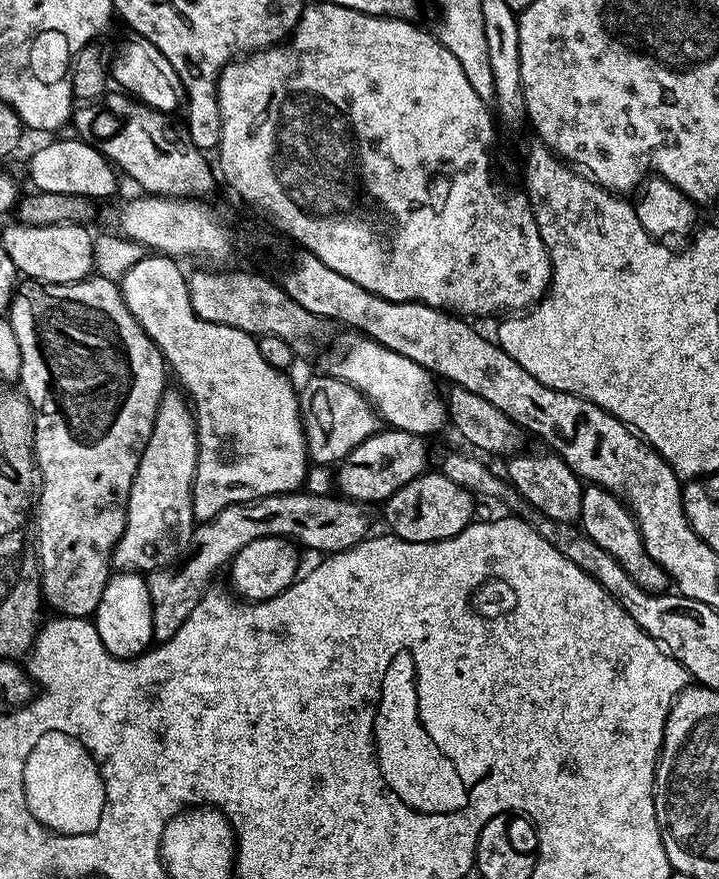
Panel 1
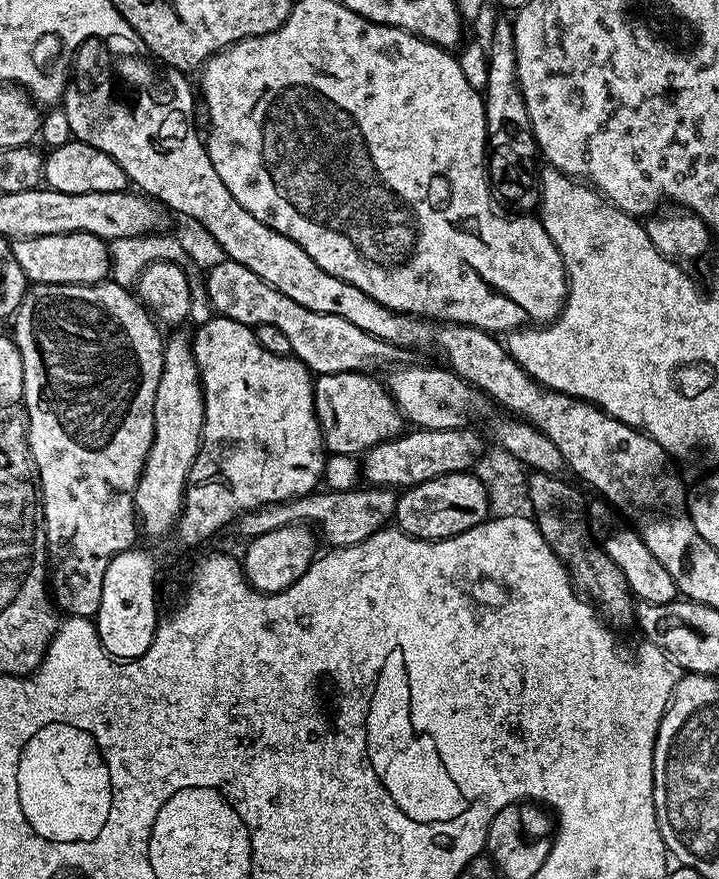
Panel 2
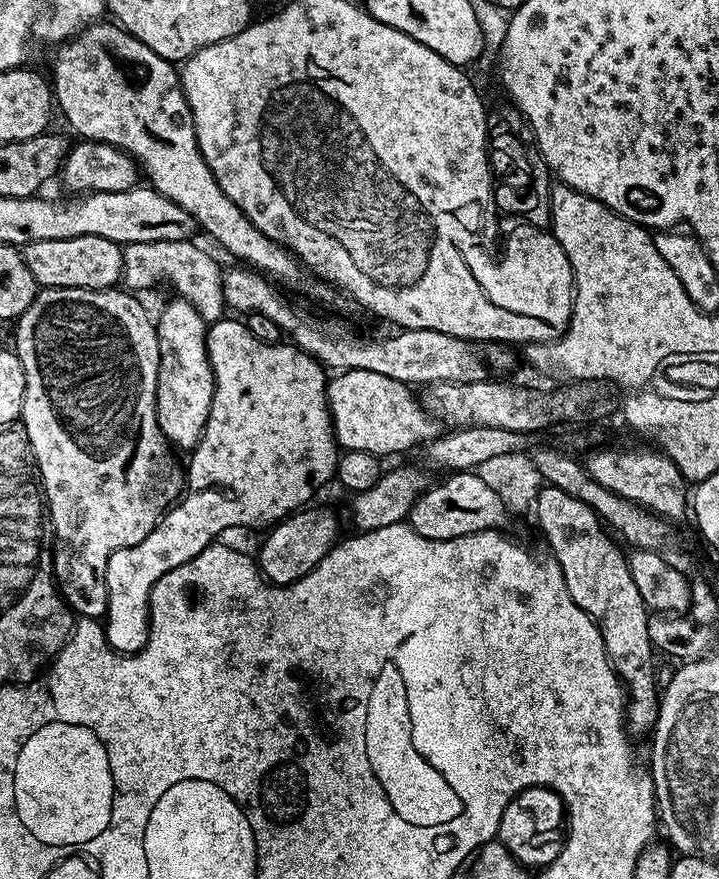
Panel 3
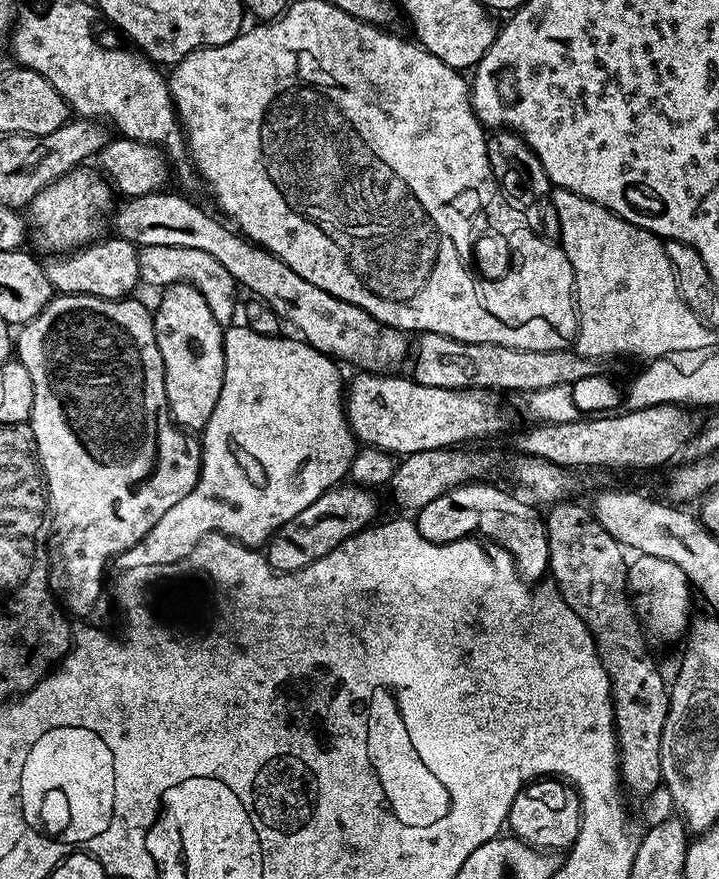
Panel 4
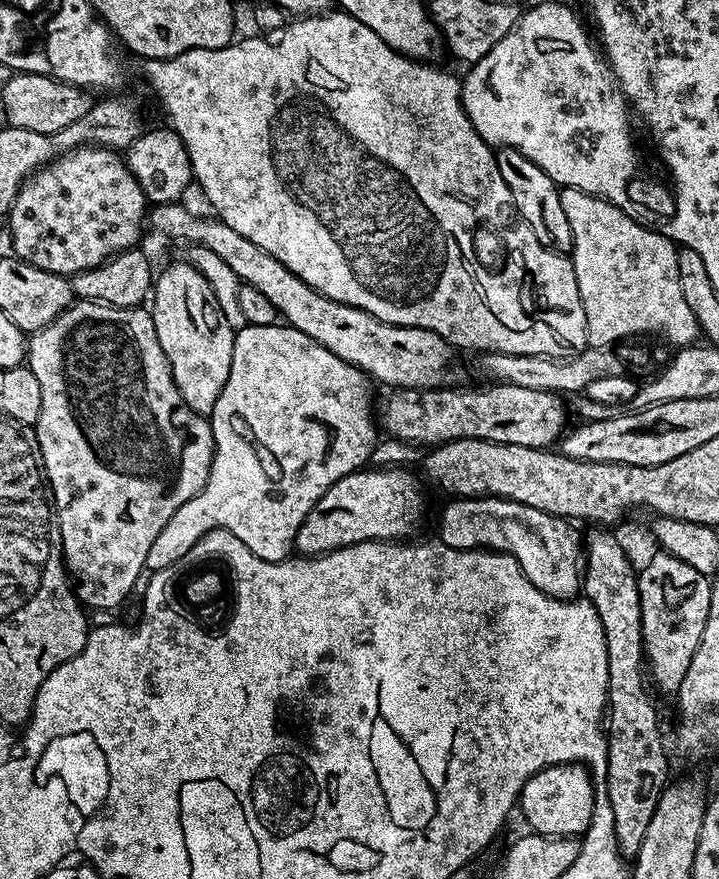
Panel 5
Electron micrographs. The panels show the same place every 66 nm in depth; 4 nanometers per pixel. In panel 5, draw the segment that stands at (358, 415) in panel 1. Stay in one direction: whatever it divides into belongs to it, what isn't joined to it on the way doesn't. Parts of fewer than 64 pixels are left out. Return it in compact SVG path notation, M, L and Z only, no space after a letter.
M499 382L487 386L489 388L464 388L461 392L456 386L389 391L388 401L384 404L383 431L385 428L389 437L419 446L474 438L514 446L548 448L564 435L569 421L563 395L546 390L526 390L526 386Z

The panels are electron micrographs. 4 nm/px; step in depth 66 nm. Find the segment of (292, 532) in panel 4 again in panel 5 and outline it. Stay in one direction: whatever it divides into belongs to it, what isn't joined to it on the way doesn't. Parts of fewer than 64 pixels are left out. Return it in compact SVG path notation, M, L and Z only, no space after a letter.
M368 466L338 478L306 514L298 526L294 548L301 557L315 558L367 540L403 541L420 524L424 516L421 481L407 467Z

